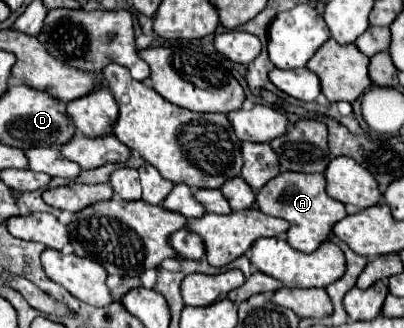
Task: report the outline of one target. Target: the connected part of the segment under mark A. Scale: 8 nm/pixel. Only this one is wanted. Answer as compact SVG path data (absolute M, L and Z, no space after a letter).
M285 171L281 175L277 175L275 179L271 179L271 183L265 183L263 189L257 191L255 197L257 209L273 215L273 217L283 217L291 223L289 231L287 231L287 243L303 253L311 253L319 247L319 243L323 243L331 231L331 227L343 219L345 207L343 203L331 199L325 193L325 177L321 173L313 173L313 175L303 175L303 173L291 173Z

